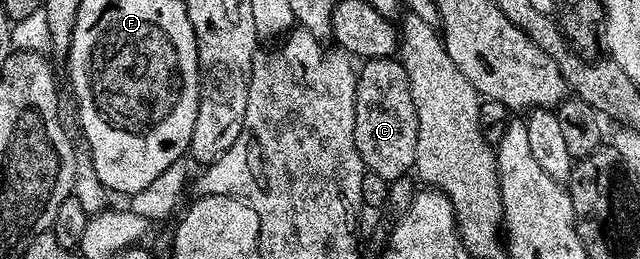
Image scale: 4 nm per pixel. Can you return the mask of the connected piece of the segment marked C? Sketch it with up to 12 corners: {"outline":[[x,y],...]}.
{"outline":[[406,67],[356,75],[354,147],[388,182],[413,172],[418,115]]}

